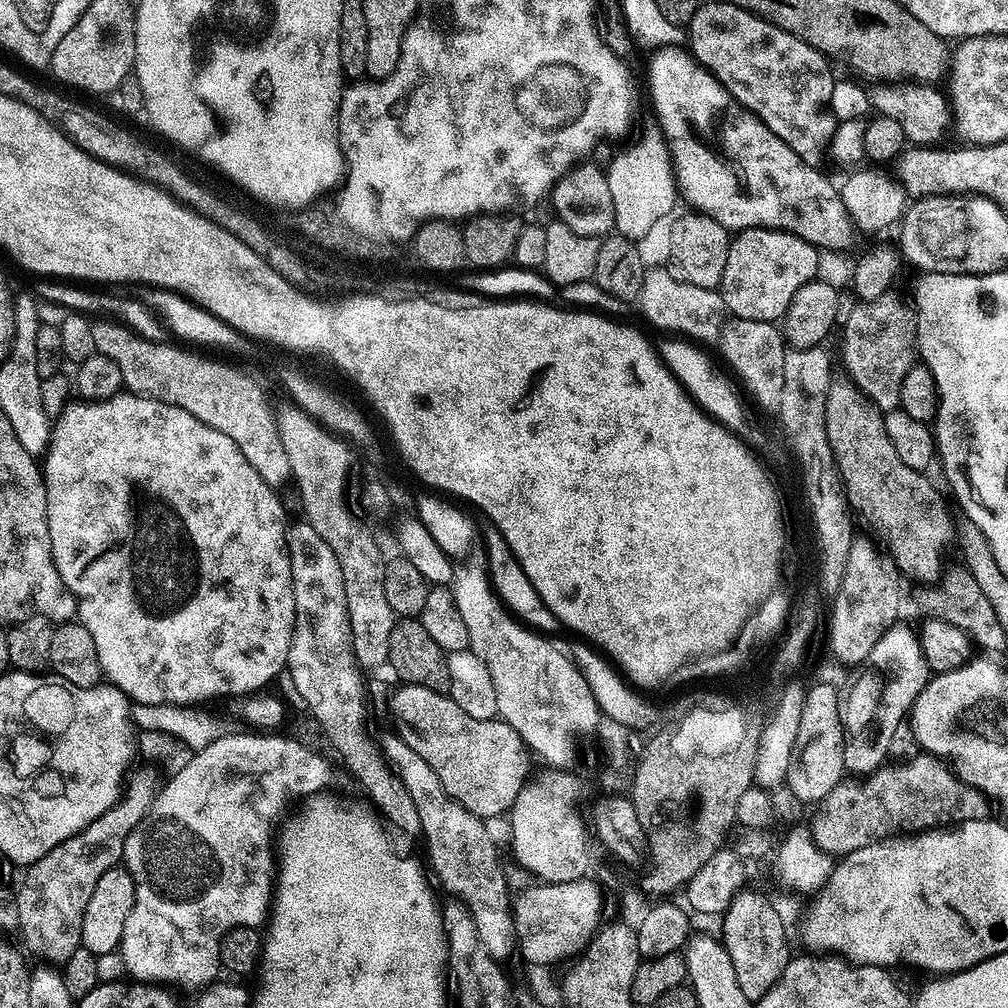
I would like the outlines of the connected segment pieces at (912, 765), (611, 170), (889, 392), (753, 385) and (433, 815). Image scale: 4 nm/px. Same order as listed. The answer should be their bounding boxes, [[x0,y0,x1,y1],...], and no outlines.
[[810,754,990,854],[606,125,678,242],[842,294,918,414],[720,319,786,413],[378,730,518,962]]

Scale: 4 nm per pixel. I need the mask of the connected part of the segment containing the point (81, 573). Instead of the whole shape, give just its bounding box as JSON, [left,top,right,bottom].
[50,396,294,706]

